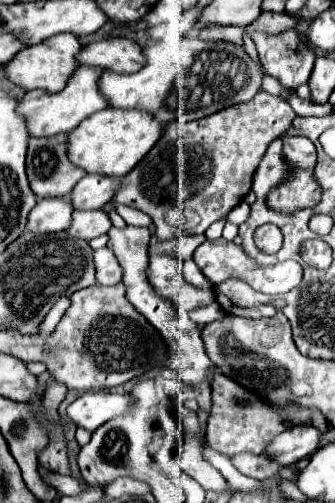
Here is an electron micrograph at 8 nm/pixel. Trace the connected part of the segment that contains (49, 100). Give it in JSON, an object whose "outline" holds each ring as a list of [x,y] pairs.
{"outline":[[[78,67],[78,71],[74,71],[74,75],[70,77],[68,85],[58,93],[48,93],[48,91],[42,91],[42,89],[28,91],[24,95],[24,99],[20,99],[18,113],[22,113],[26,117],[30,135],[52,137],[52,135],[58,135],[58,133],[72,131],[92,113],[106,109],[108,107],[106,97],[100,93],[100,87],[98,87],[100,75],[102,75],[102,71],[98,71],[98,67]]]}

